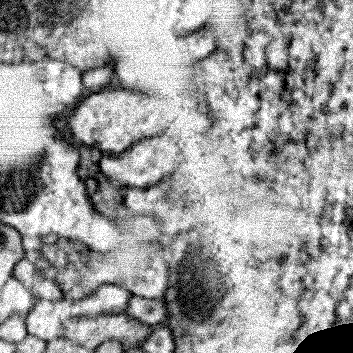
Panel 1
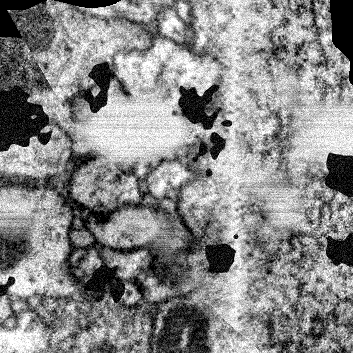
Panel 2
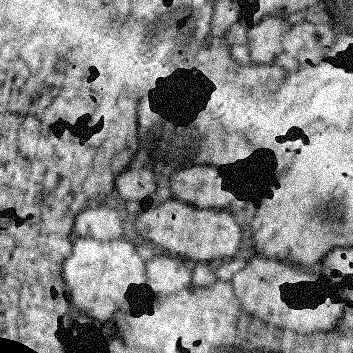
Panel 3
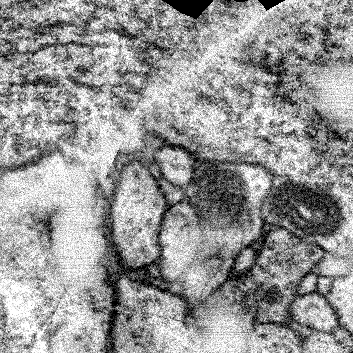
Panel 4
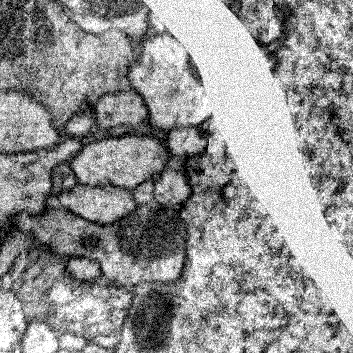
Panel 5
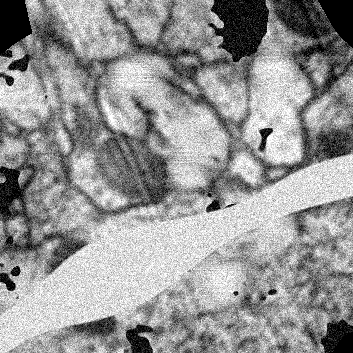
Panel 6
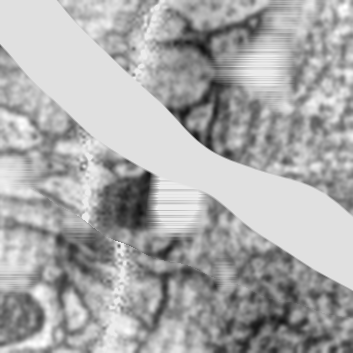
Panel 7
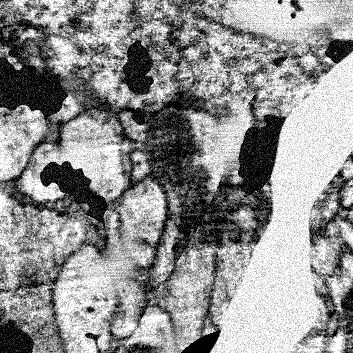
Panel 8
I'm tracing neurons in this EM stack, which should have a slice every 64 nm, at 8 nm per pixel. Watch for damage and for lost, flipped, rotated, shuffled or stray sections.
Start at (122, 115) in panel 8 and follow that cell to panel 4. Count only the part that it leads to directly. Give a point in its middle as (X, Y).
(177, 167)

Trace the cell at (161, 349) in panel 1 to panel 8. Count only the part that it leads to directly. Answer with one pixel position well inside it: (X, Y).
(352, 190)

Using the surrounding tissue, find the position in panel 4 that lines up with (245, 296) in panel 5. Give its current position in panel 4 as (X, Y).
(331, 128)

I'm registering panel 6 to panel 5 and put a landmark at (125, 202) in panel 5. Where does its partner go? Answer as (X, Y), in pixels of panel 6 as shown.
(137, 130)

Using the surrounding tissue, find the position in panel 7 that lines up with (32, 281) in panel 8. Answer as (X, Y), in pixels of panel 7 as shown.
(6, 79)

